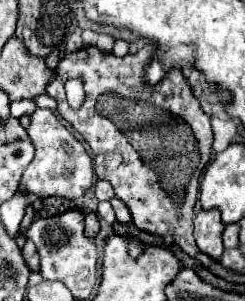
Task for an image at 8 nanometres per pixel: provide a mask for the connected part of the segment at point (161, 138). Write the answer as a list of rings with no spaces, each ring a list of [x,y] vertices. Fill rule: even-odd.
[[[149,45],[139,49],[137,55],[125,55],[115,57],[99,51],[97,47],[81,47],[79,51],[67,53],[59,67],[55,69],[55,79],[51,81],[47,95],[51,95],[59,103],[59,115],[71,123],[75,131],[83,135],[83,139],[89,143],[89,147],[95,153],[95,173],[99,179],[107,179],[115,195],[129,207],[131,219],[135,221],[135,227],[153,235],[169,235],[173,243],[177,243],[185,253],[189,253],[197,263],[201,263],[205,269],[215,271],[215,261],[207,255],[203,255],[193,239],[193,207],[199,193],[199,171],[201,161],[209,161],[207,155],[211,155],[209,147],[213,143],[211,123],[209,117],[201,111],[199,101],[195,99],[189,83],[185,81],[183,73],[179,69],[169,71],[165,79],[161,79],[157,85],[143,85],[143,69],[145,61],[149,61]],[[73,77],[83,79],[87,99],[79,111],[73,111],[67,105],[65,99],[65,83]]]

